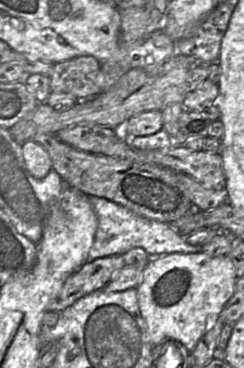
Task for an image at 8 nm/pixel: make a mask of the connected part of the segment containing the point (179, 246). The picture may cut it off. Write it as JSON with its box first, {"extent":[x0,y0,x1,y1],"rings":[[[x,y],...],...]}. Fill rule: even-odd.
{"extent":[87,196,202,261],"rings":[[[89,196],[91,205],[98,219],[93,245],[88,253],[87,261],[141,247],[151,256],[161,256],[168,253],[200,253],[202,246],[190,245],[185,236],[180,235],[170,223],[145,218],[135,214],[130,209],[103,197]]]}

